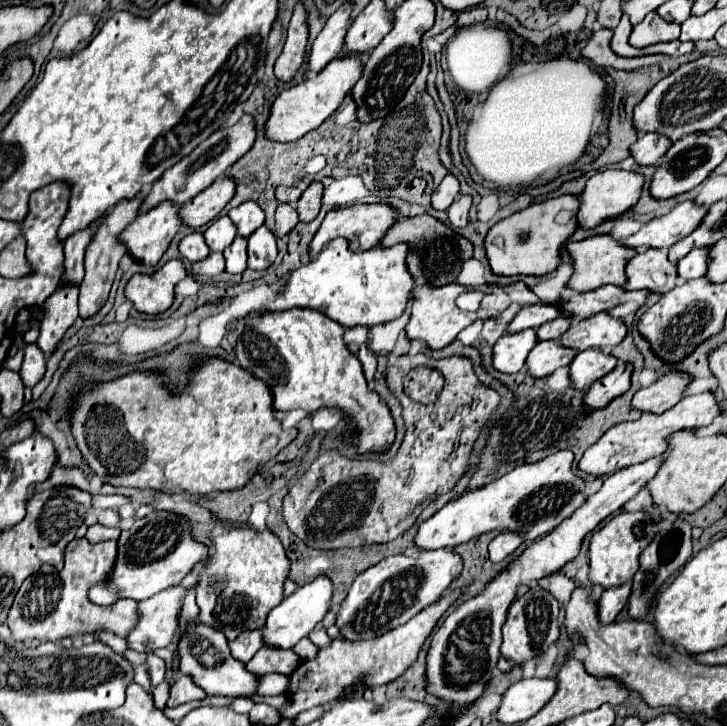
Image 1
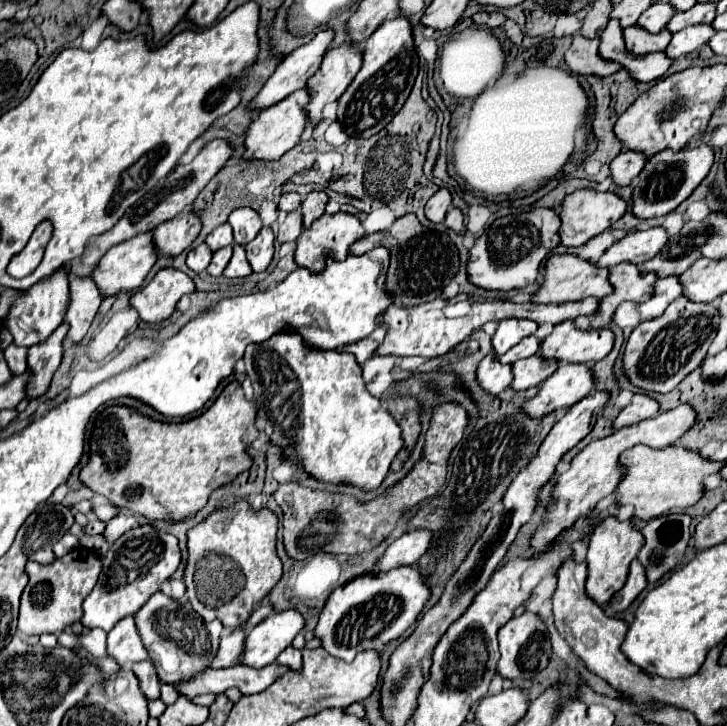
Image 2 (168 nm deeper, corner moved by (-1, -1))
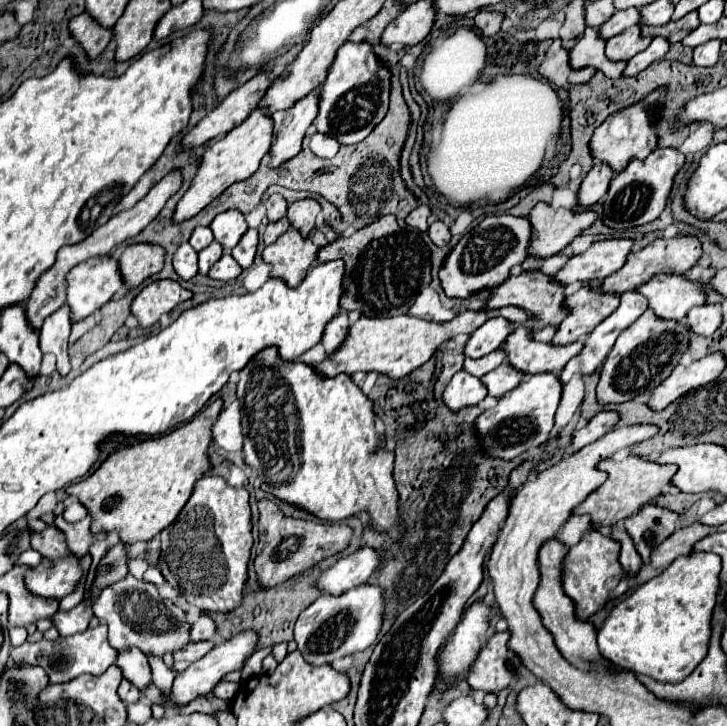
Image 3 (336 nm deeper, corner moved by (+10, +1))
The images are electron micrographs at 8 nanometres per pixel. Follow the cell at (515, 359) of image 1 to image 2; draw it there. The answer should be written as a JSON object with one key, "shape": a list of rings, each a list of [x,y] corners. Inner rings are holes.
{"shape":[[[488,354],[476,370],[476,380],[478,386],[492,396],[498,396],[502,390],[506,390],[512,382],[512,368],[504,366],[496,360],[494,354]]]}

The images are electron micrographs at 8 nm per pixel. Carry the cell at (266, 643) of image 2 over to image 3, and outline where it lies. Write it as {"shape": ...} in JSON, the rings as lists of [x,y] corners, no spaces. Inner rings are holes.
{"shape":[[[243,630],[243,632],[235,634],[231,640],[225,640],[223,644],[215,646],[209,654],[205,654],[201,660],[193,662],[185,672],[181,672],[181,674],[175,676],[171,700],[173,700],[175,704],[187,704],[189,700],[195,700],[195,698],[201,696],[201,694],[211,692],[211,690],[215,688],[215,684],[219,684],[225,674],[243,668],[245,660],[255,652],[257,640],[259,640],[259,634],[257,634],[257,632],[253,632],[253,630]]]}

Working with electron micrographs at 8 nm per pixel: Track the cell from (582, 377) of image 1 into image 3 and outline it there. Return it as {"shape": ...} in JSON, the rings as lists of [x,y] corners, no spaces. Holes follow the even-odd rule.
{"shape":[[[543,372],[543,374],[533,374],[525,378],[515,390],[505,394],[497,406],[485,410],[479,420],[477,420],[477,432],[481,432],[485,450],[503,458],[511,460],[521,452],[533,450],[541,446],[555,424],[555,412],[561,400],[563,384],[557,374],[553,372]]]}

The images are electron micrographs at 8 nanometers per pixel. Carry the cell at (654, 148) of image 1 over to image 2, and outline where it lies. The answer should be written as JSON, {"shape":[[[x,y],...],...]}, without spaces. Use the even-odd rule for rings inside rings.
{"shape":[[[624,150],[610,162],[610,178],[618,186],[628,186],[644,168],[646,156],[642,152]]]}

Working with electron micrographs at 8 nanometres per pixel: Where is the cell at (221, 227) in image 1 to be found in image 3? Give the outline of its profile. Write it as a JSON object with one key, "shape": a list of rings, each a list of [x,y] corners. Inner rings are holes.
{"shape":[[[199,226],[199,228],[195,228],[195,232],[193,232],[193,236],[191,236],[189,244],[191,244],[197,252],[201,252],[201,250],[203,250],[203,248],[207,248],[213,240],[215,240],[213,230],[211,230],[209,226]]]}

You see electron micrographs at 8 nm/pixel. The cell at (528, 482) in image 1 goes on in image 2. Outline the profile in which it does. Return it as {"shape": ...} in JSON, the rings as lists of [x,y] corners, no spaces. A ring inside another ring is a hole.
{"shape":[[[414,530],[408,534],[402,534],[396,542],[392,542],[386,552],[376,560],[374,572],[388,572],[392,568],[400,566],[412,566],[416,560],[428,550],[430,534],[426,530]]]}

